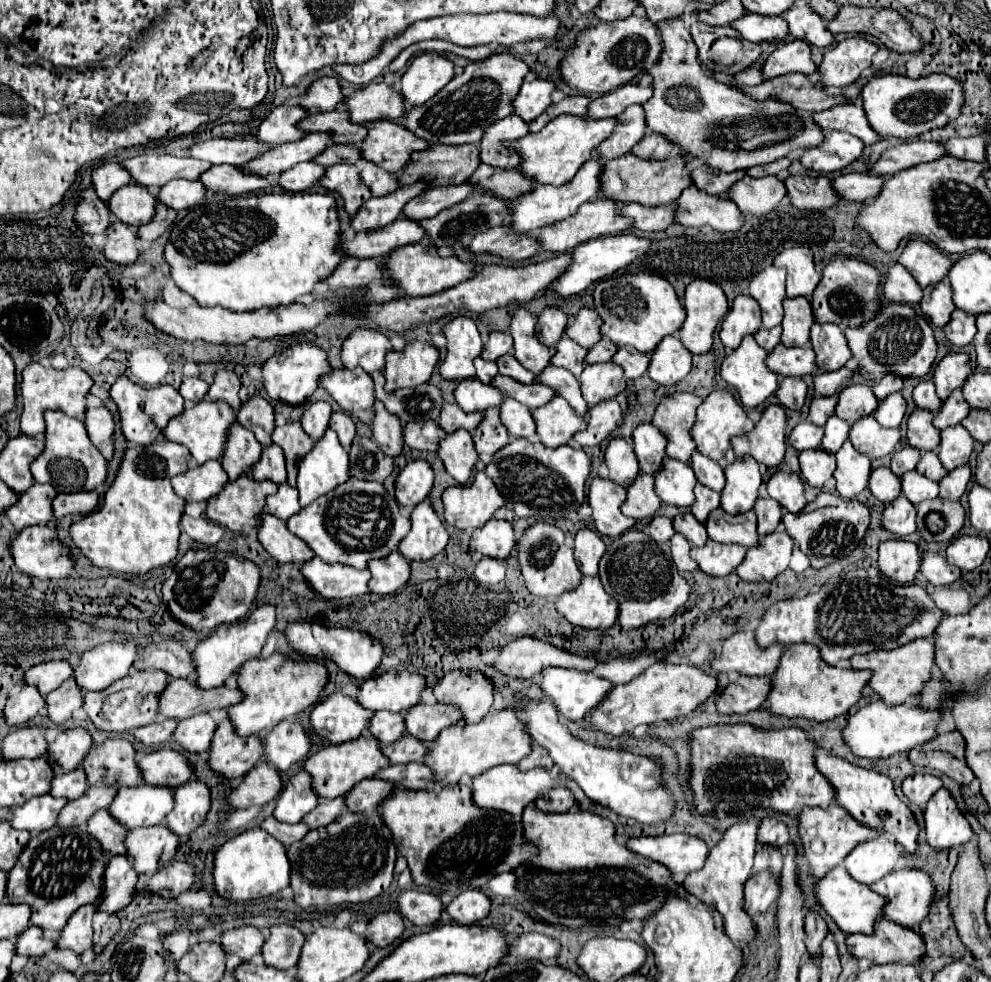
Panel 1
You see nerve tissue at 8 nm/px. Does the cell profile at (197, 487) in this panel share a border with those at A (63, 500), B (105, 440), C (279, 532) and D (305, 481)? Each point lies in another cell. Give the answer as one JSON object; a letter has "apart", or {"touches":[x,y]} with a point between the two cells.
{"A":"apart","B":"apart","C":"apart","D":"apart"}

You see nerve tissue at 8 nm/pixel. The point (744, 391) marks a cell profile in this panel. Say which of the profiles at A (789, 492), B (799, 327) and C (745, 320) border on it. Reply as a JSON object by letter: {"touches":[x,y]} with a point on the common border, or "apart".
{"A":"apart","B":"apart","C":{"touches":[740,341]}}

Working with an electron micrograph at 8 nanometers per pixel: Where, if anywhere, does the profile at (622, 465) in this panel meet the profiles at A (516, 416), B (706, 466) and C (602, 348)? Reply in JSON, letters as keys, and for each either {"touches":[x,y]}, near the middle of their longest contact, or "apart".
{"A":"apart","B":"apart","C":"apart"}

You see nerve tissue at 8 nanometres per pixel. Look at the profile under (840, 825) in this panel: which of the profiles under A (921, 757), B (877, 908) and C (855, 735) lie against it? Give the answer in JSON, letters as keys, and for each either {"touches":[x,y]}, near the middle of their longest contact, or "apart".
{"A":"apart","B":{"touches":[829,872]},"C":"apart"}

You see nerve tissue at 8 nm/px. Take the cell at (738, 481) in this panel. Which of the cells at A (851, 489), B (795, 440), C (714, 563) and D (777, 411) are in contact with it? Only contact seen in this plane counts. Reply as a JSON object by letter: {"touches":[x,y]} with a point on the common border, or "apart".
{"A":"apart","B":"apart","C":"apart","D":{"touches":[752,458]}}

